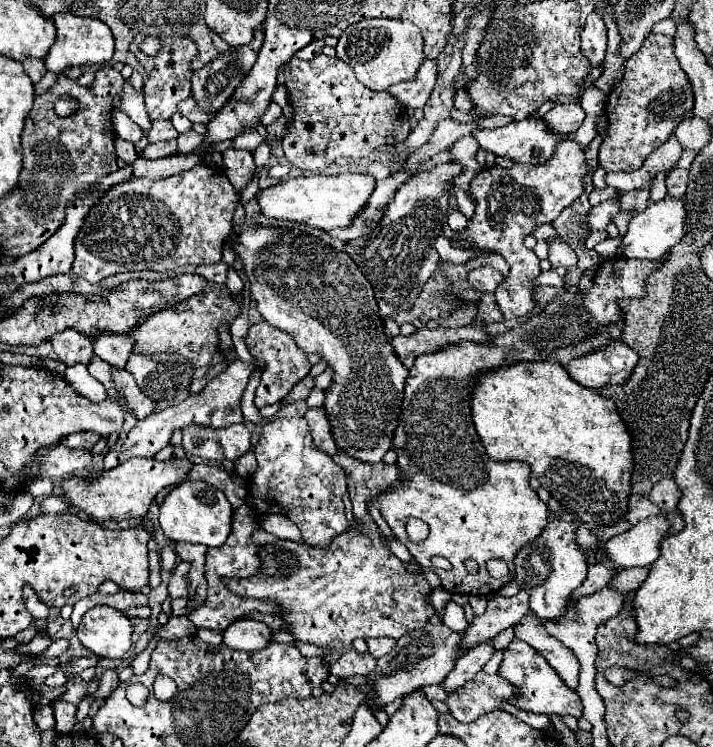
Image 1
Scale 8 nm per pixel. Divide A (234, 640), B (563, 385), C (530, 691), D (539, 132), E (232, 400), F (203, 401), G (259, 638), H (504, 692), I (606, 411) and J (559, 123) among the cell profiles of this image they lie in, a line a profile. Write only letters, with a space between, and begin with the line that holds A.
A G
B I
C
D
E F
H
J

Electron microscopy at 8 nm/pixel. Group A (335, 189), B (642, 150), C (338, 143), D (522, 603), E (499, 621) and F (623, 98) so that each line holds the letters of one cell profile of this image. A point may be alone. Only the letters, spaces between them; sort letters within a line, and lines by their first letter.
A
B F
C
D E

